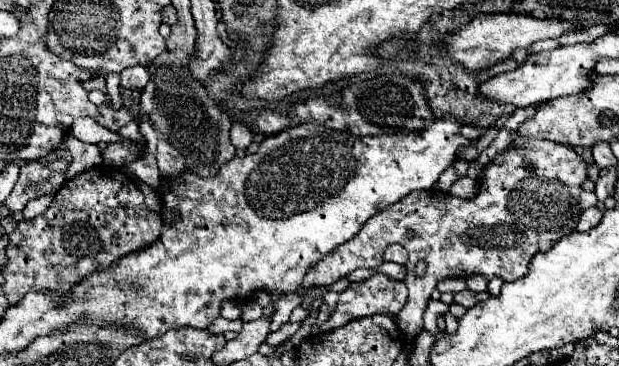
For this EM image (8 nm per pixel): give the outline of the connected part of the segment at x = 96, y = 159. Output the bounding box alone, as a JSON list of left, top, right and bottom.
[65,136,101,180]

